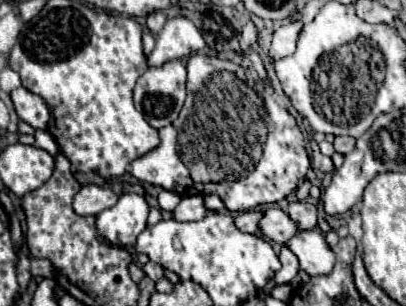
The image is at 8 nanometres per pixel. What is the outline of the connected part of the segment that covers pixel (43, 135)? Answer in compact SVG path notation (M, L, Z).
M43 129L35 131L35 145L41 147L41 149L45 149L45 151L49 151L51 155L57 155L57 149L59 149L57 141L51 137L51 133L47 133Z

